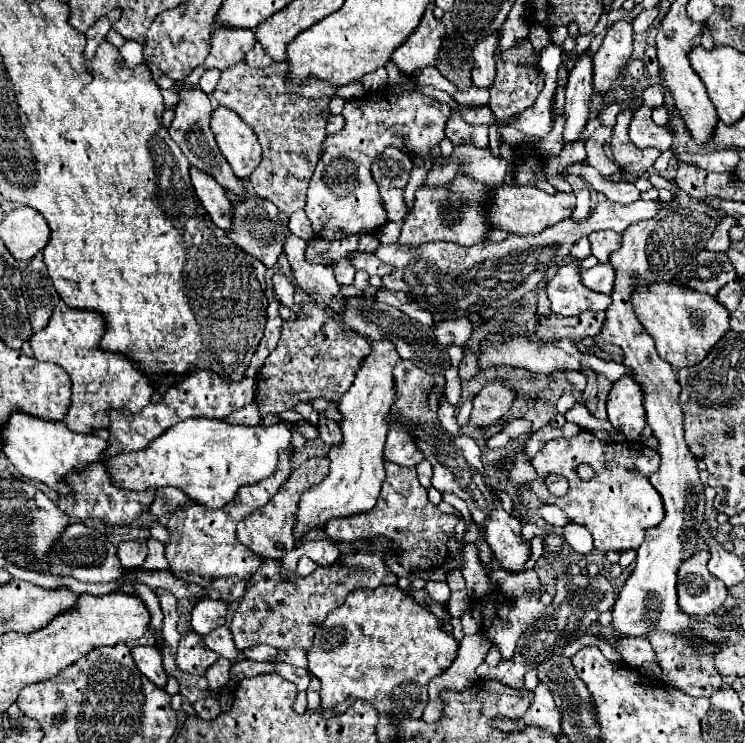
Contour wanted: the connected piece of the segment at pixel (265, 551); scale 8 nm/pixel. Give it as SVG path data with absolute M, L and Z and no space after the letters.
M312 457L304 463L300 463L292 475L288 477L288 481L280 487L280 491L274 495L274 499L270 499L264 507L256 509L250 517L246 517L244 521L238 523L238 539L252 549L256 555L260 555L262 559L280 559L282 555L290 553L294 549L294 535L292 535L292 527L294 527L294 513L298 509L298 501L300 495L304 491L308 491L314 483L326 479L330 469L330 461L328 457Z

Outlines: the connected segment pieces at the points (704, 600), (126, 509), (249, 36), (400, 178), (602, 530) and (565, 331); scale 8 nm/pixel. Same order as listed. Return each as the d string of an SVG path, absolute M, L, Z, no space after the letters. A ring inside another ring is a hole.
M700 551L678 571L678 603L686 615L714 615L722 607L728 589L708 571L708 551Z
M92 463L84 469L84 473L72 473L66 481L68 481L68 485L72 485L74 493L72 493L72 497L60 495L58 507L66 515L76 517L76 519L100 519L100 521L112 523L112 525L128 525L142 511L150 509L150 503L154 497L154 489L148 489L146 493L130 493L126 489L114 487L110 481L110 475L102 463Z
M218 27L212 35L210 55L204 61L204 69L224 71L240 61L244 61L246 53L256 45L256 37L252 29L226 29Z
M386 147L372 163L372 177L380 189L404 189L410 179L410 169L412 161L404 151L396 147Z
M580 431L570 439L552 439L548 441L536 457L532 457L532 465L538 473L538 479L530 481L530 489L544 503L552 503L560 507L570 521L588 527L594 539L594 549L600 553L608 551L628 551L638 549L644 541L646 529L658 525L664 519L664 505L660 501L660 493L652 487L648 477L658 469L660 457L650 447L640 441L622 441L622 443L602 443L590 431ZM586 463L594 469L594 477L590 481L582 481L576 473L576 467ZM550 473L558 473L568 479L570 489L564 497L554 497L546 487L546 477Z
M586 311L578 317L560 317L560 315L550 315L550 317L540 317L536 325L536 335L544 341L554 341L554 339L582 339L586 335L594 337L600 333L604 325L604 315L606 313L592 313Z

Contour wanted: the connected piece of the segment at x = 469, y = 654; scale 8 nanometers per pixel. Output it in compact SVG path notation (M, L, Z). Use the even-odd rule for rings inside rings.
M482 633L464 637L464 641L460 643L460 649L458 649L458 657L452 663L452 667L428 683L430 699L428 699L428 705L422 715L422 719L426 723L436 723L444 715L442 713L444 701L440 701L440 693L464 691L476 683L476 679L478 679L476 667L484 661L490 647L492 647L492 643Z

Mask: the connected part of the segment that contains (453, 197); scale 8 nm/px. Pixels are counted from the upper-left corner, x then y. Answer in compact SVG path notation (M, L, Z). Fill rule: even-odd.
M462 173L446 185L420 185L414 193L414 205L404 219L398 245L420 247L432 241L450 241L468 247L486 241L492 229L488 229L488 225L484 225L484 217L480 217L480 197L484 197L484 189L488 189L488 183L472 181Z

